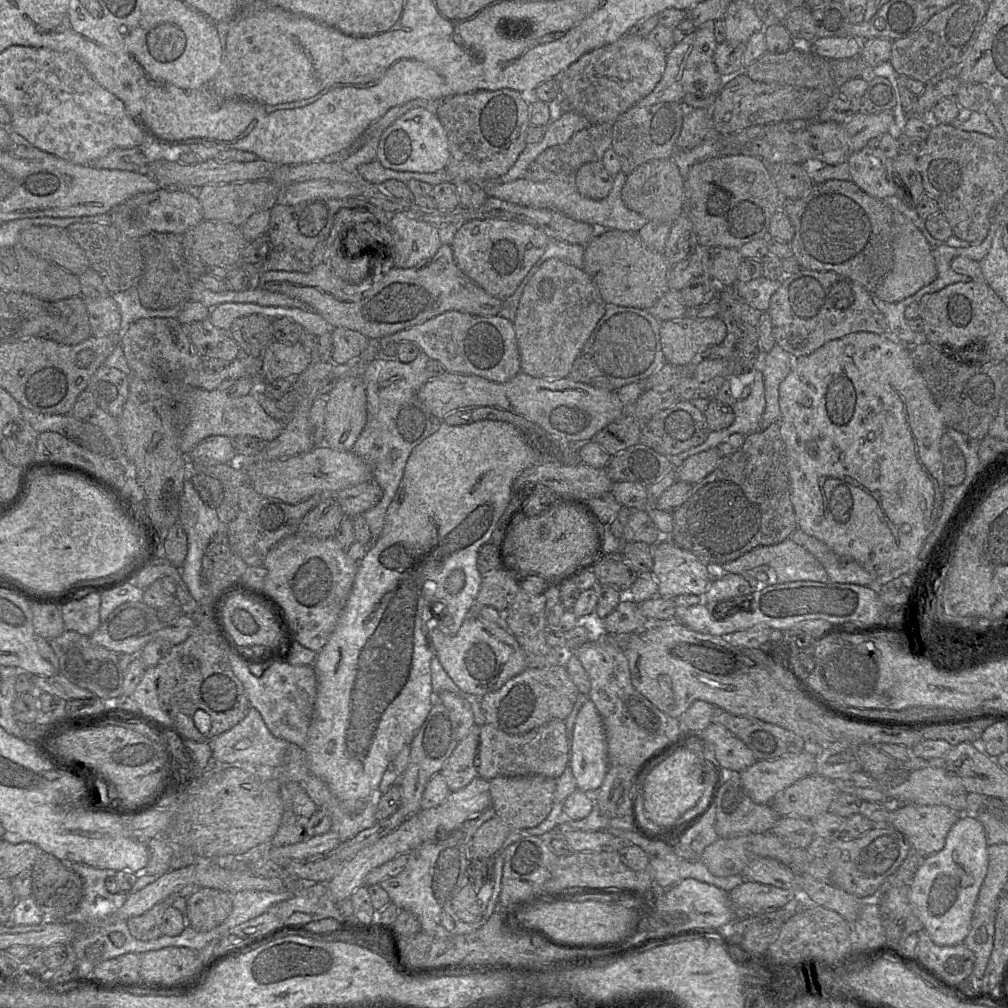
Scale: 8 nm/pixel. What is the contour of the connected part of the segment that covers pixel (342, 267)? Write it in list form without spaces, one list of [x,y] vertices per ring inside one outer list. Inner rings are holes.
[[[341,210],[336,214],[327,242],[329,242],[328,254],[332,260],[330,267],[320,263],[308,273],[297,271],[261,271],[258,278],[258,287],[263,290],[277,292],[300,300],[311,306],[315,313],[319,314],[331,328],[346,328],[358,332],[369,340],[380,340],[399,331],[409,329],[424,323],[447,311],[457,311],[472,316],[492,317],[500,312],[502,301],[489,295],[485,290],[473,283],[455,264],[451,245],[442,244],[433,257],[411,268],[392,267],[388,271],[380,273],[378,263],[362,266],[349,265],[351,259],[347,259],[349,250],[344,247],[344,238],[349,231],[355,232],[360,225],[353,222],[367,221],[368,214],[353,213],[350,210]],[[343,228],[343,253],[344,259],[338,256],[337,230]]]

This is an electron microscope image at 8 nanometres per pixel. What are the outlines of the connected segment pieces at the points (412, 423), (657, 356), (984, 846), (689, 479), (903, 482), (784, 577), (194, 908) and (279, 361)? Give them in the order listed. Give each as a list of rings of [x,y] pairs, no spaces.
[[[421,351],[409,363],[402,363],[397,359],[375,358],[364,368],[361,375],[366,393],[366,422],[352,451],[371,468],[372,481],[377,483],[383,492],[381,500],[373,508],[361,514],[370,529],[371,537],[368,547],[376,543],[383,529],[386,511],[399,487],[409,455],[418,444],[436,432],[442,423],[442,420],[434,417],[417,397],[418,390],[429,380],[426,370],[428,361],[429,357]]]
[[[606,304],[604,315],[575,359],[568,378],[609,391],[617,391],[629,383],[644,382],[667,363],[660,342],[661,323],[648,309]]]
[[[961,814],[948,832],[944,847],[927,856],[909,884],[909,903],[924,924],[924,931],[940,946],[962,943],[969,933],[975,903],[988,869],[988,843],[985,829],[977,815]]]
[[[717,448],[694,454],[675,468],[676,479],[692,485],[699,483],[716,468],[720,459]]]
[[[857,332],[825,343],[813,353],[793,361],[793,367],[779,387],[780,433],[783,439],[790,497],[797,528],[828,546],[837,556],[852,560],[875,577],[891,573],[917,558],[923,544],[940,516],[945,481],[940,452],[940,439],[946,425],[924,378],[915,366],[909,351],[895,343],[890,335]]]
[[[789,538],[775,545],[754,548],[721,565],[721,568],[728,573],[743,575],[761,565],[767,565],[775,571],[778,584],[797,581],[830,582],[821,563]]]
[[[200,888],[187,898],[186,925],[199,932],[219,926],[232,912],[232,896],[225,891]]]
[[[273,340],[261,356],[262,378],[265,382],[295,378],[312,362],[300,343],[285,344]]]

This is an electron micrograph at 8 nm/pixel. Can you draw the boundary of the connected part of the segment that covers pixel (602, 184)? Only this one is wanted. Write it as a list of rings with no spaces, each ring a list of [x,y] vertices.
[[[601,161],[588,162],[575,171],[575,184],[578,192],[589,199],[603,199],[611,191],[614,176]]]

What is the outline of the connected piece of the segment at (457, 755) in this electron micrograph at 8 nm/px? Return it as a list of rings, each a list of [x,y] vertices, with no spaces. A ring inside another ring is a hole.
[[[473,725],[469,733],[460,740],[444,764],[441,774],[450,791],[466,787],[475,777],[477,771],[477,753],[481,726]]]

